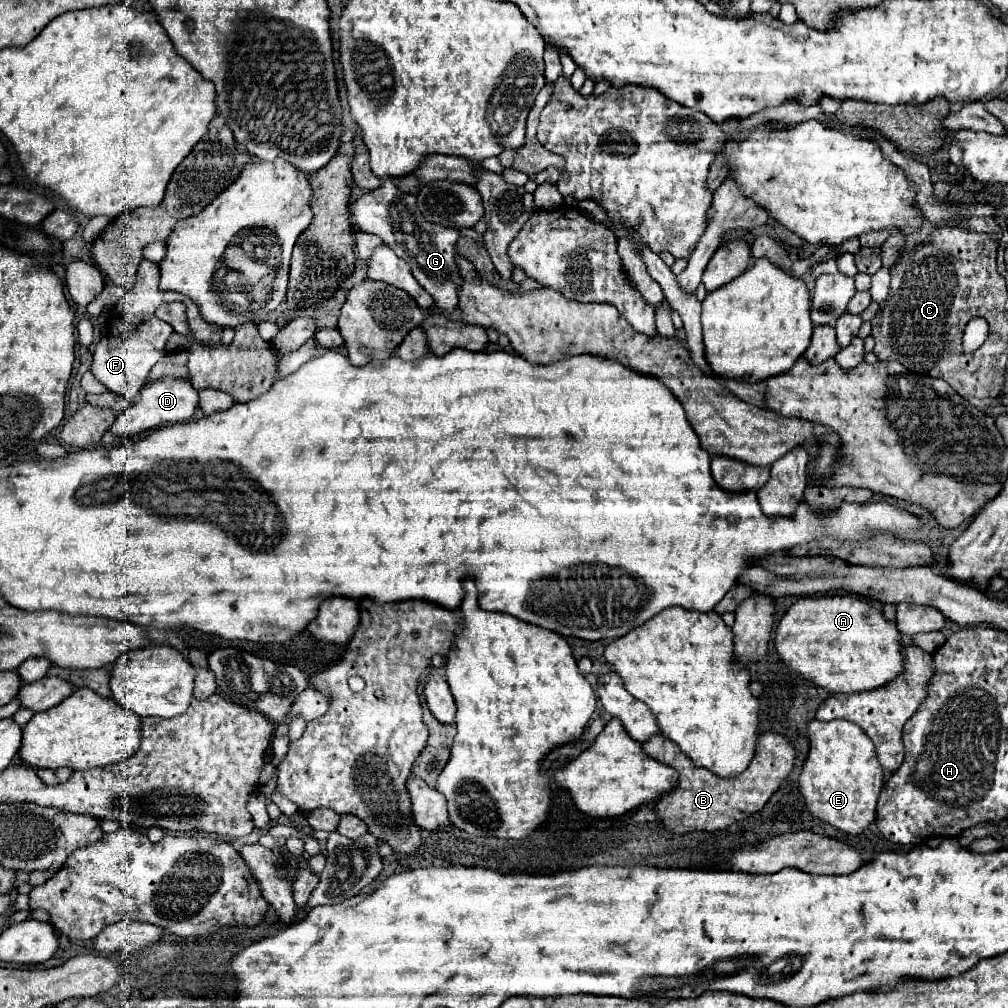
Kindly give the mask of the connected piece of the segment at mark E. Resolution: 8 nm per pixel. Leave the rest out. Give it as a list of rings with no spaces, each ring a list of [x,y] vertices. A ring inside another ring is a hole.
[[[846,720],[808,724],[810,752],[798,778],[800,792],[812,816],[848,834],[862,834],[876,818],[876,802],[884,786],[884,770],[866,732]]]

